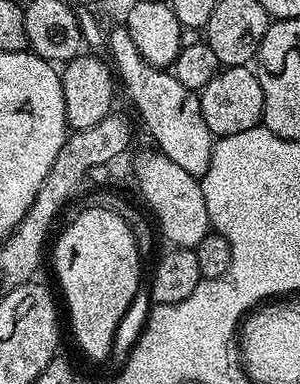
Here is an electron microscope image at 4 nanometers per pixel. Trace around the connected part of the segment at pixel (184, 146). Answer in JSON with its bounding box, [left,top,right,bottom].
[106,25,214,177]

